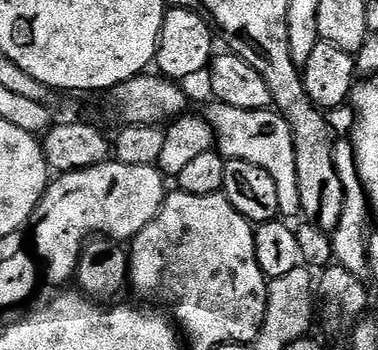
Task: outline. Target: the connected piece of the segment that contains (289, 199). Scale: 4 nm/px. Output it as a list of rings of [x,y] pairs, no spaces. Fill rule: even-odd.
[[[212,103],[206,112],[206,120],[216,135],[215,148],[221,157],[234,161],[245,161],[262,167],[278,186],[278,207],[284,219],[301,216],[298,199],[298,171],[296,170],[296,148],[292,128],[286,119],[272,109],[242,111],[238,107]]]

